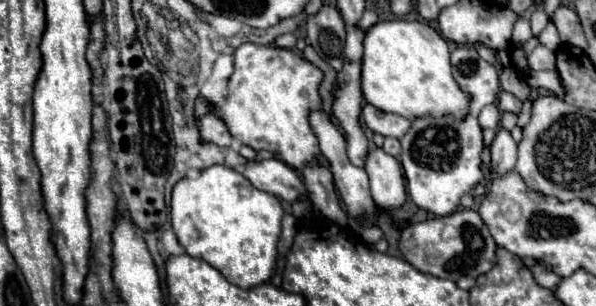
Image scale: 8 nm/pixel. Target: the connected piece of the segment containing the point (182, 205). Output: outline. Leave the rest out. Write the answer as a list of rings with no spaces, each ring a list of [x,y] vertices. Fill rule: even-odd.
[[[225,165],[207,167],[195,179],[183,177],[173,187],[171,227],[177,241],[191,257],[207,261],[243,289],[261,285],[273,275],[281,217],[281,201],[275,195],[255,189],[239,171]]]

